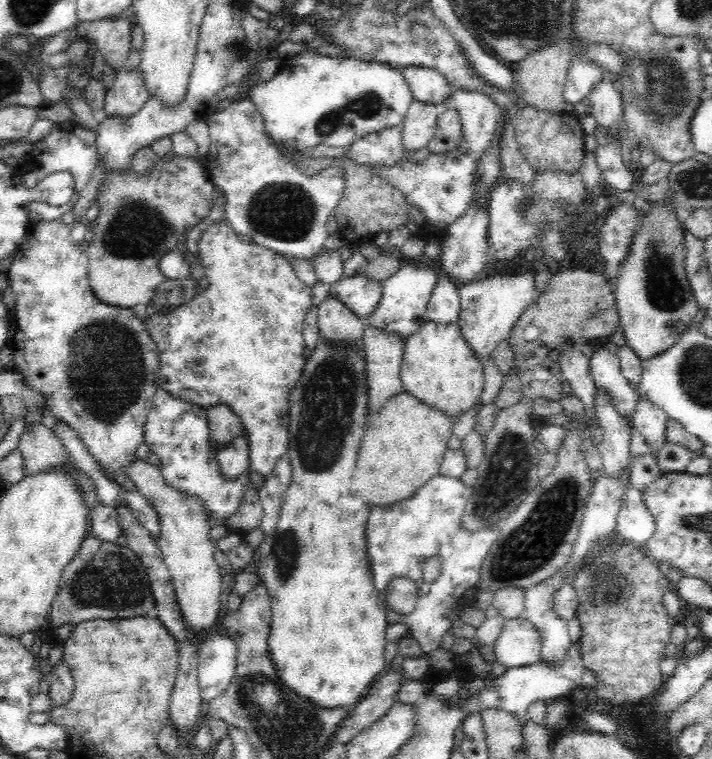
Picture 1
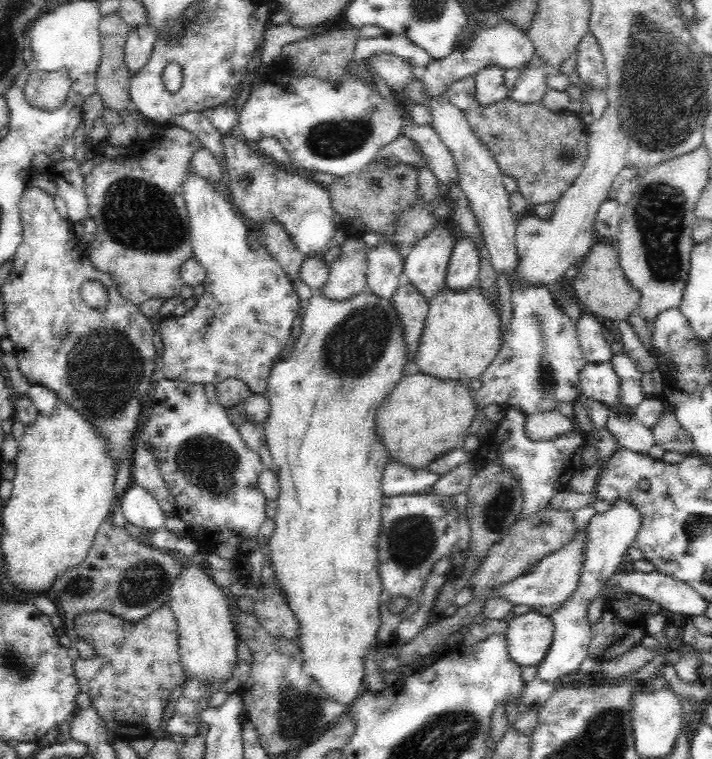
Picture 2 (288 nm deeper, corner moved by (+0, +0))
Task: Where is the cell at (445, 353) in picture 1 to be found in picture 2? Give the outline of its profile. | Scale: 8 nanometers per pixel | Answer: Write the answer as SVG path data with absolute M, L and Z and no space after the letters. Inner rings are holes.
M478 282L466 290L442 288L432 300L428 320L414 362L420 374L430 374L448 380L470 380L482 376L488 364L502 348L502 310L496 300L490 300Z

